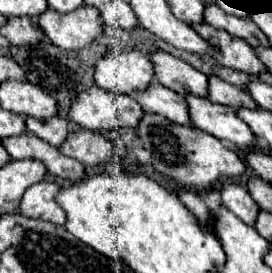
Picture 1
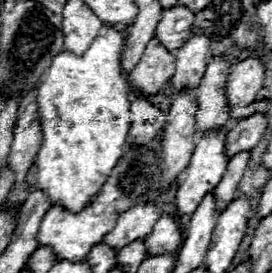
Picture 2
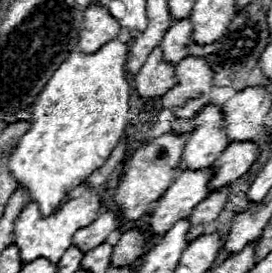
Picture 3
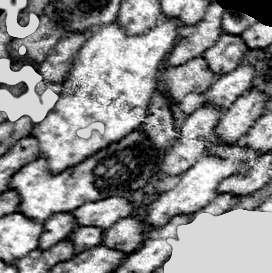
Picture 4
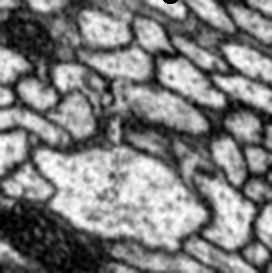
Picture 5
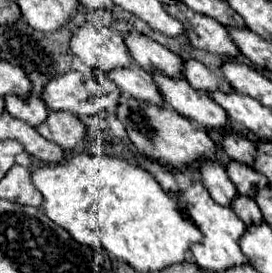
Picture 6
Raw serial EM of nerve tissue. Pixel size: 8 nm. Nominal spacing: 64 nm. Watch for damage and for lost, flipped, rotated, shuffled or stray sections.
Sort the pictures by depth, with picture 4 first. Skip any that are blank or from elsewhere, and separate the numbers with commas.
4, 2, 5, 3, 6, 1

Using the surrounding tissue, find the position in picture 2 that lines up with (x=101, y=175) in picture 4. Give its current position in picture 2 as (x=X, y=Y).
(x=122, y=186)

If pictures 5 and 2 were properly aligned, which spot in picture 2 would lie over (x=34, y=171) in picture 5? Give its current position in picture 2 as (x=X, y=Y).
(x=91, y=38)

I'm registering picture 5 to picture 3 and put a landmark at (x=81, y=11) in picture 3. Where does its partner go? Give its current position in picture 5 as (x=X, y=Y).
(x=15, y=201)

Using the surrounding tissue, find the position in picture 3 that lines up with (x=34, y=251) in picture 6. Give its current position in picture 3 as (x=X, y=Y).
(x=27, y=52)

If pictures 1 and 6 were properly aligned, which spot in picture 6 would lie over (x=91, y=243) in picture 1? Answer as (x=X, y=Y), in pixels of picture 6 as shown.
(x=71, y=229)

